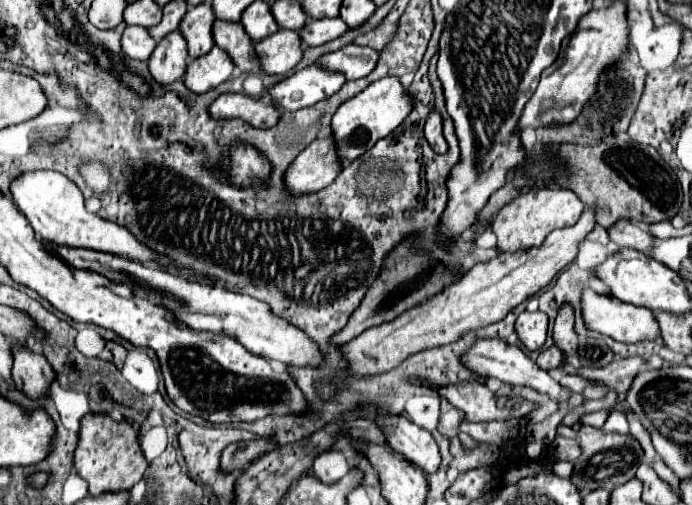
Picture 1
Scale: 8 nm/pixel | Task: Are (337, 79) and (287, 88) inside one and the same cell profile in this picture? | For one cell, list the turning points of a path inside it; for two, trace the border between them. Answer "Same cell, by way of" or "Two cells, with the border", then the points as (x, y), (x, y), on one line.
Same cell, by way of (303, 80)

